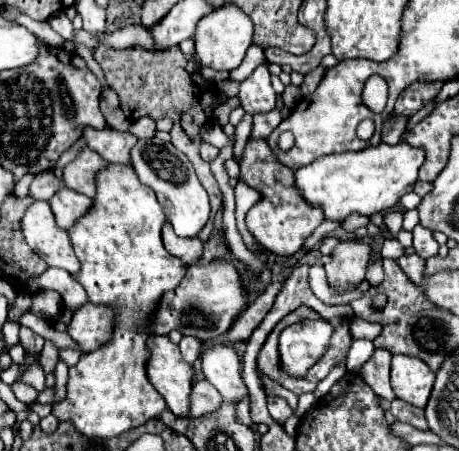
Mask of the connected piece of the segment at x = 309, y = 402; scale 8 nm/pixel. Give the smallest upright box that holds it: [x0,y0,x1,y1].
[295,392,317,419]

